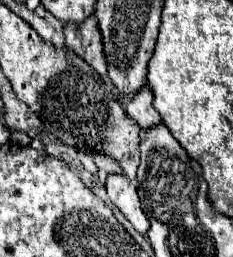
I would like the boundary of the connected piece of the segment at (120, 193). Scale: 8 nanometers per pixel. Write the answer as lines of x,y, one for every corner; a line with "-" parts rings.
108,175
106,191
108,191
110,201
124,213
124,217
132,223
132,227
138,233
146,235
146,231
150,227
150,221
142,211
136,187
130,187
124,175

